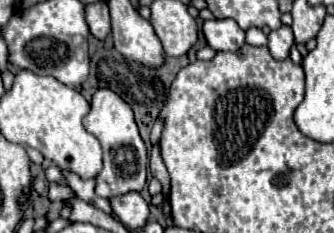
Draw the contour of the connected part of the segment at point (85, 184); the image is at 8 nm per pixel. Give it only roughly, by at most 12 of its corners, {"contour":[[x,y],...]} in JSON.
{"contour":[[63,170],[71,190],[89,204],[97,204],[95,182]]}

